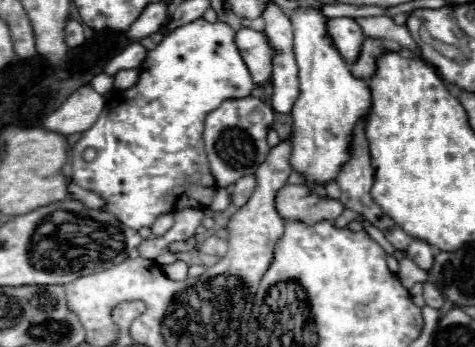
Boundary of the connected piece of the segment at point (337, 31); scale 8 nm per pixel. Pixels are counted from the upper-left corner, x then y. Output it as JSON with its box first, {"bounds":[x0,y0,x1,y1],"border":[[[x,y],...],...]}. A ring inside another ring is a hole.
{"bounds":[330,17,364,65],"border":[[[352,17],[330,19],[330,37],[334,37],[334,45],[338,45],[338,51],[342,57],[346,57],[346,63],[352,65],[358,59],[364,41],[364,33],[358,21]]]}

